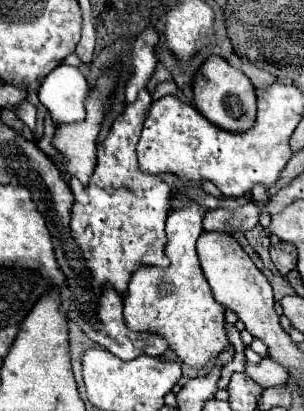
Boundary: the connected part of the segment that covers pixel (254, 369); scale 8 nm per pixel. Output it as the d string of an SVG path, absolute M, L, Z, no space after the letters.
M264 356L260 360L260 364L246 364L246 370L244 370L256 384L260 384L262 388L268 388L268 386L278 386L278 384L284 384L288 382L288 372L282 364L278 364L276 360L272 360L270 356Z

